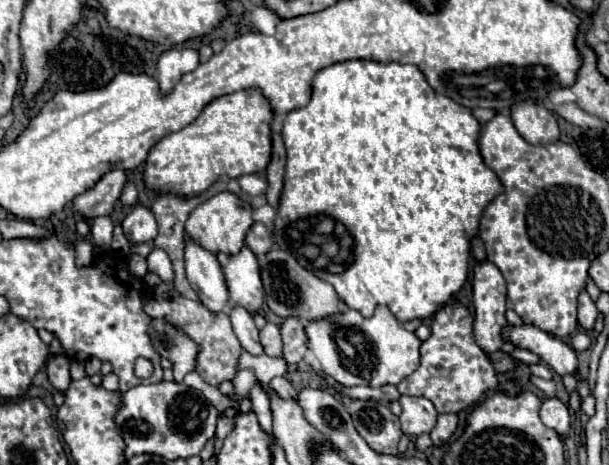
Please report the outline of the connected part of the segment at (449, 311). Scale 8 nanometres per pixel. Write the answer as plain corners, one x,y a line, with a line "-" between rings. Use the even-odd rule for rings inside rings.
460,302
446,304
440,308
430,324
430,338
420,346
420,366
398,384
400,394
428,398
440,414
460,412
476,404
484,392
498,386
492,364
474,342
472,336
472,312

